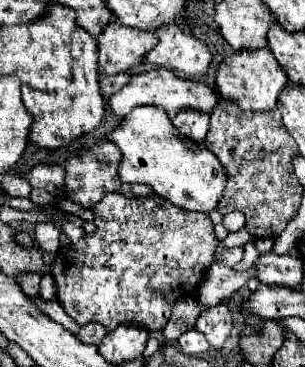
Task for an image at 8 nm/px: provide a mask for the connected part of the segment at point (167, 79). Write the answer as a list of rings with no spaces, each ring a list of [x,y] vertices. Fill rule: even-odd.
[[[165,68],[147,70],[143,74],[131,74],[129,84],[125,84],[125,88],[107,96],[109,110],[119,120],[125,118],[135,106],[147,106],[147,104],[163,108],[169,116],[175,116],[181,108],[197,108],[197,110],[209,114],[219,100],[221,100],[221,96],[217,92],[213,92],[209,86],[197,84],[197,82],[191,82],[191,80],[181,80],[171,70],[165,70]]]

